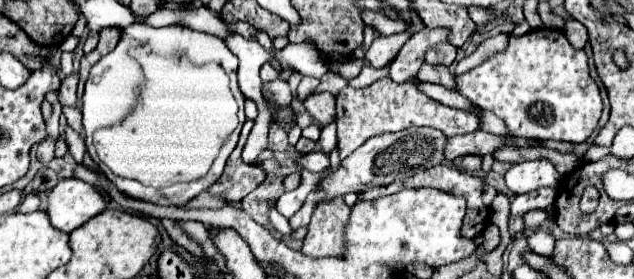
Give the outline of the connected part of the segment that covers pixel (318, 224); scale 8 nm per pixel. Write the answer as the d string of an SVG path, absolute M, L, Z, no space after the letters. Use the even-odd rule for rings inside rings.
M342 198L332 200L332 204L318 204L302 252L312 258L344 256L344 226L348 224L348 218L350 206L346 206Z

